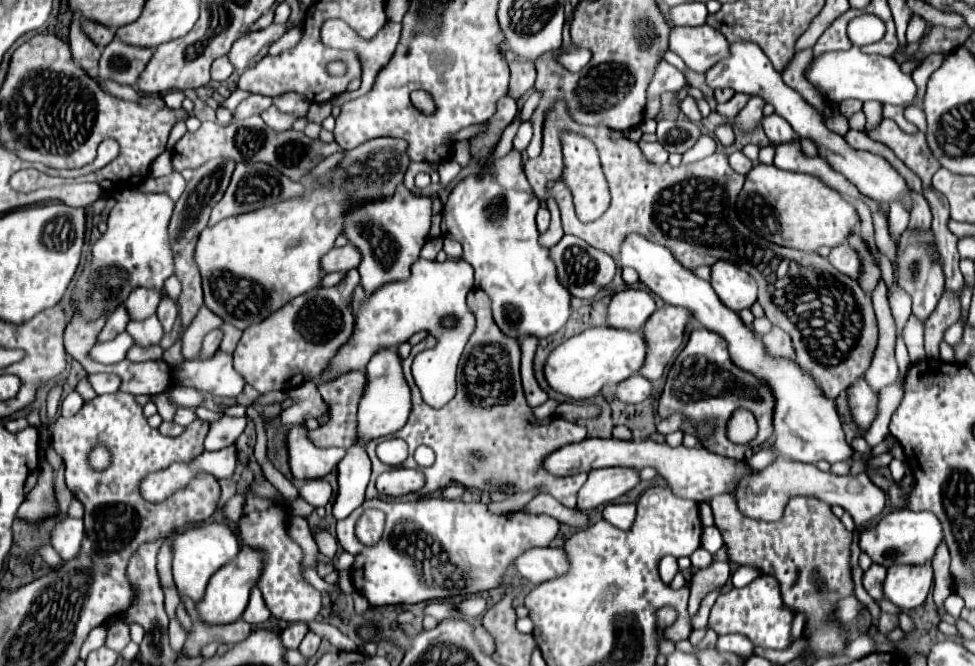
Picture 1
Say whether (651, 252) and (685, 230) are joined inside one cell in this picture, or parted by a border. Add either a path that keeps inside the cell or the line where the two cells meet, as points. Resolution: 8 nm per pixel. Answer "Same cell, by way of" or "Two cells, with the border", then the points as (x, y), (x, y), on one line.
Two cells, with the border (632, 233), (641, 233), (644, 237), (650, 238), (650, 241), (665, 245), (683, 265)

